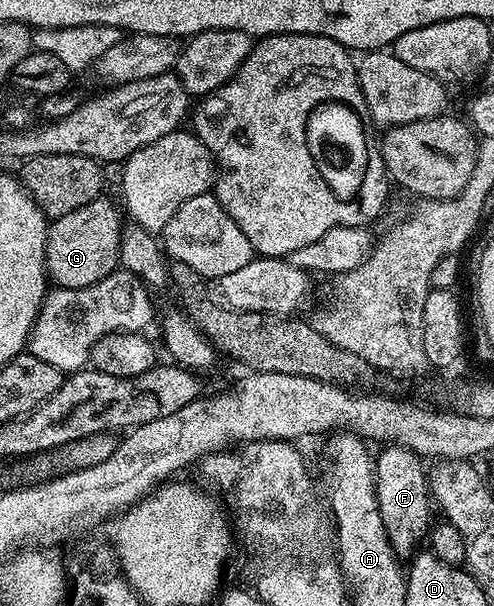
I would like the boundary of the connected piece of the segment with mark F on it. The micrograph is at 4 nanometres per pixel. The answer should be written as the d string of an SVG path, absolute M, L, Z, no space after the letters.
M386 444L374 458L374 495L384 520L384 532L399 559L406 560L419 549L418 541L431 529L432 495L423 459L407 446Z

